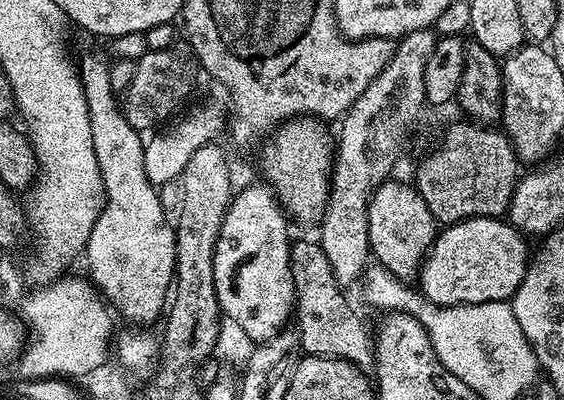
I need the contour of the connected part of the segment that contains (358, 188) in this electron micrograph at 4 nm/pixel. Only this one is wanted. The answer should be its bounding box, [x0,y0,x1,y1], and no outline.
[317,29,437,288]

